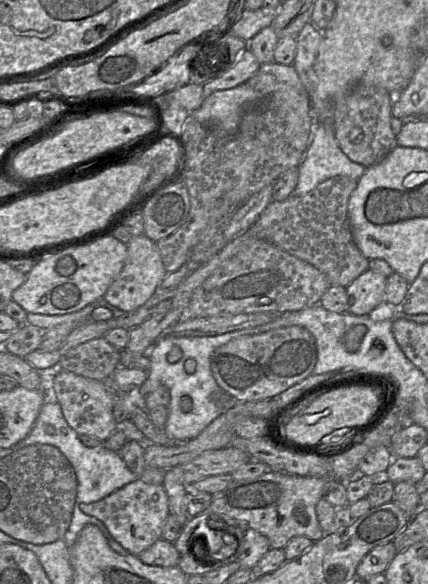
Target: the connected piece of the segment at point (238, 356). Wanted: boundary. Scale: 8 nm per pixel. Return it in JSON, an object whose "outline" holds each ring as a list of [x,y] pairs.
{"outline":[[[288,326],[261,334],[244,335],[217,348],[211,356],[211,370],[218,386],[236,402],[255,402],[270,399],[294,384],[307,378],[317,361],[317,347],[314,336],[300,326]]]}

